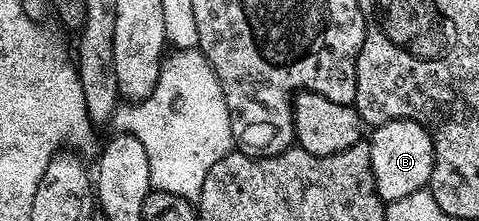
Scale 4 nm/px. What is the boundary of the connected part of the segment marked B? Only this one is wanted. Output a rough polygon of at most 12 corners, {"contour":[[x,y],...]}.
{"contour":[[401,117],[372,130],[371,171],[388,203],[426,188],[433,135]]}

